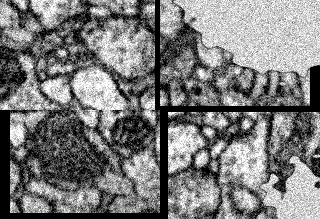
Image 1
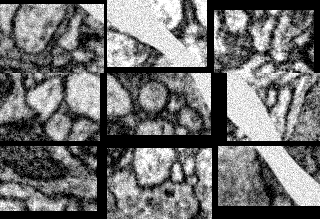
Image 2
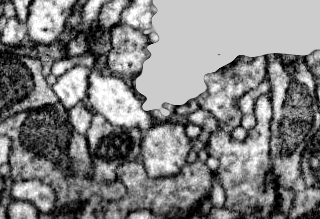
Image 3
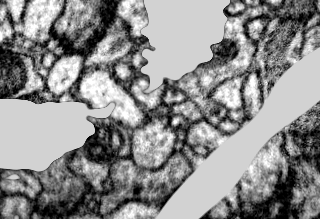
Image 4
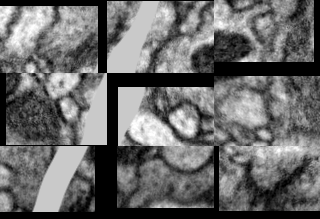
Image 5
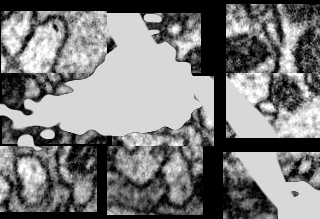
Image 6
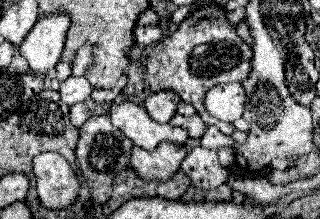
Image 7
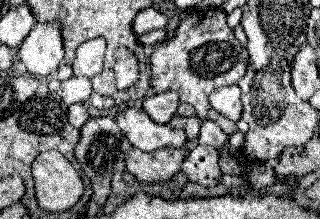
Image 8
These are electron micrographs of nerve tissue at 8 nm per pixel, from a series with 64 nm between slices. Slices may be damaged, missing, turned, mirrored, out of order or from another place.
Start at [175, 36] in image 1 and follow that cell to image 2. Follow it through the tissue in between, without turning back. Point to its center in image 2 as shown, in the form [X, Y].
[166, 4]

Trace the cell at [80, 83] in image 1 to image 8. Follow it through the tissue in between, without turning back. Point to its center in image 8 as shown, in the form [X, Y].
[141, 131]

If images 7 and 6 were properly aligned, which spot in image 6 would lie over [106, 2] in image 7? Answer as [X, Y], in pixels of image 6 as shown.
[95, 23]

